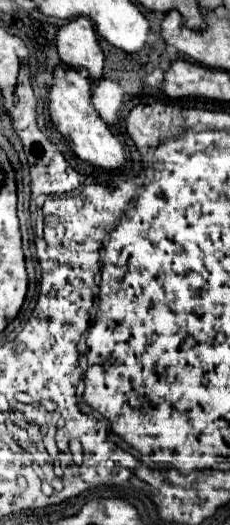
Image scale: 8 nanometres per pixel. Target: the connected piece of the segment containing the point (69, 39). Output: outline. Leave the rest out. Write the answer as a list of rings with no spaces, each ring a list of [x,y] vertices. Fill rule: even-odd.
[[[77,17],[57,31],[57,51],[65,65],[85,67],[93,83],[103,77],[105,55],[99,47],[91,19]]]

